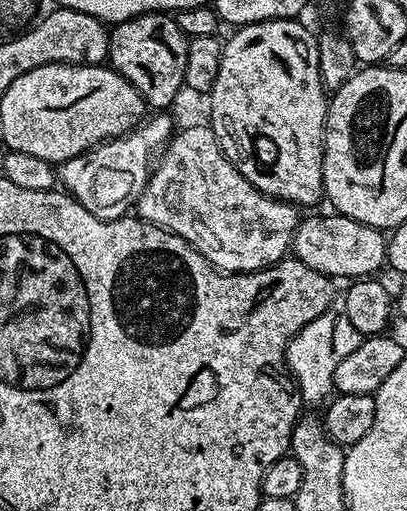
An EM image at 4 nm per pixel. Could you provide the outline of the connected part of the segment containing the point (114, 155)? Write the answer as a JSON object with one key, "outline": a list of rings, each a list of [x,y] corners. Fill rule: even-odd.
{"outline":[[[167,111],[156,112],[151,115],[155,117],[148,116],[140,121],[130,133],[102,141],[81,155],[62,162],[57,169],[58,184],[74,197],[77,203],[81,203],[85,211],[97,215],[97,219],[116,221],[119,217],[128,216],[130,209],[127,208],[130,205],[132,208],[138,202],[141,191],[151,178],[153,158],[176,132],[177,125],[171,122],[171,115]]]}

